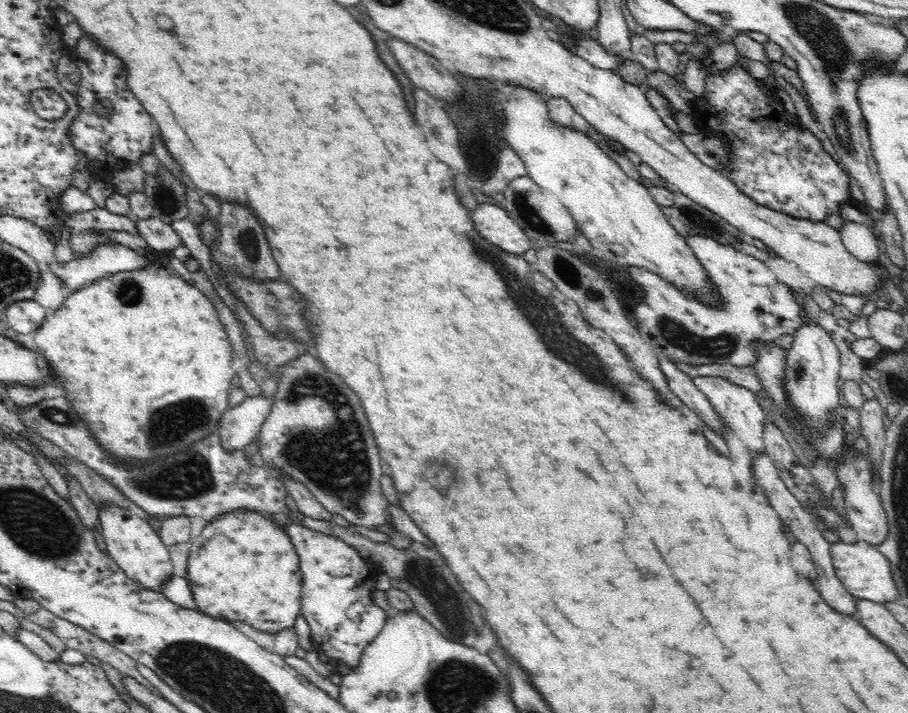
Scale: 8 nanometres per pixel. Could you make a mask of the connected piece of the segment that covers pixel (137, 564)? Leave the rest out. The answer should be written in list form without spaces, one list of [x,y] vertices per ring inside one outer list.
[[[105,503],[99,512],[102,536],[107,554],[128,579],[135,580],[150,590],[161,590],[162,584],[172,575],[172,559],[160,534],[152,527],[150,520],[126,510],[119,504]]]

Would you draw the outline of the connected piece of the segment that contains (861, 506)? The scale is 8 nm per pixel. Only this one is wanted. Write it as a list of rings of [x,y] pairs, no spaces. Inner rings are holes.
[[[850,454],[846,464],[842,464],[838,468],[838,476],[840,476],[840,482],[846,492],[846,504],[848,504],[848,508],[852,508],[852,510],[846,510],[848,523],[851,523],[855,534],[862,541],[877,547],[887,539],[889,526],[881,497],[872,488],[874,474],[872,474],[872,466],[868,464],[868,458],[866,456],[862,458],[862,454]]]

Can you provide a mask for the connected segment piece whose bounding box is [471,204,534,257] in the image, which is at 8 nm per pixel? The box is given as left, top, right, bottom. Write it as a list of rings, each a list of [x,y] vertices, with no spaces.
[[[478,205],[471,218],[476,224],[476,230],[488,240],[494,242],[498,248],[504,248],[504,252],[523,256],[526,250],[534,250],[529,237],[508,216],[505,209],[495,205]]]

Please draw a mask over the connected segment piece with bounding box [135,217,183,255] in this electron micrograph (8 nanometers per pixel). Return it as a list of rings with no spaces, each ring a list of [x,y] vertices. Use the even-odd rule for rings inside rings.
[[[158,218],[135,219],[135,224],[140,236],[151,248],[157,249],[160,255],[183,245],[172,226]]]

